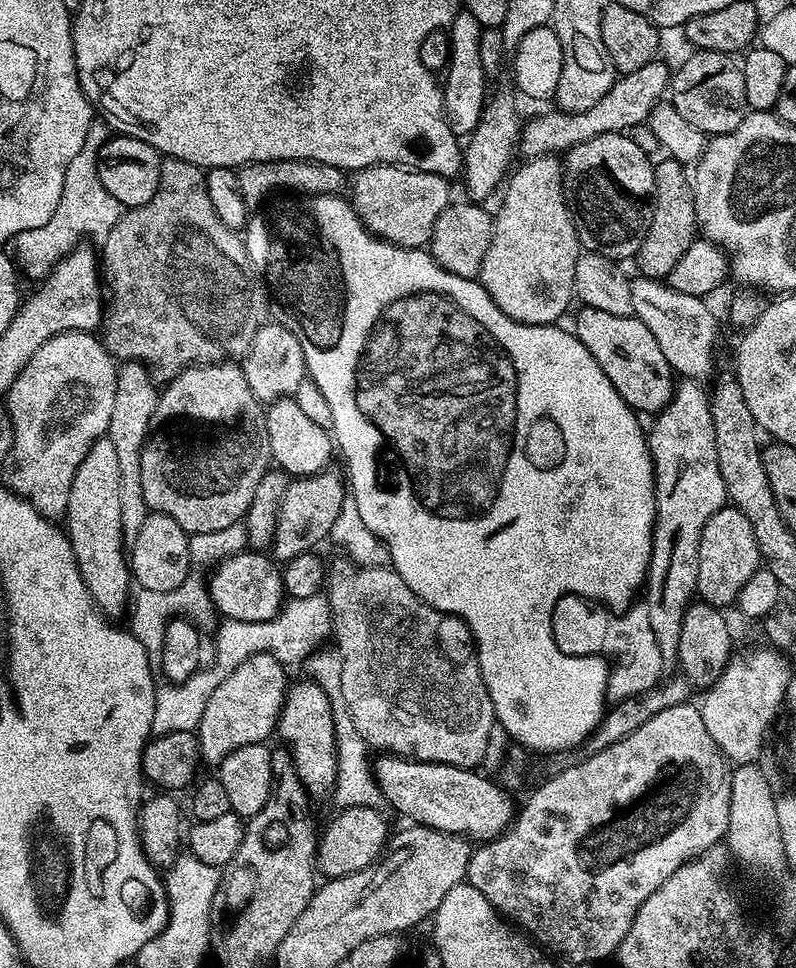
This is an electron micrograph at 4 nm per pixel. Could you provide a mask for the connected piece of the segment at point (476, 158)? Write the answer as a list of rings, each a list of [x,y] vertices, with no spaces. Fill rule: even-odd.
[[[494,92],[487,97],[482,118],[462,148],[464,153],[462,181],[464,180],[469,194],[472,195],[469,197],[476,202],[484,202],[496,187],[499,189],[505,183],[513,167],[512,159],[517,159],[518,156],[522,119],[520,120],[520,112],[516,109],[517,93]]]

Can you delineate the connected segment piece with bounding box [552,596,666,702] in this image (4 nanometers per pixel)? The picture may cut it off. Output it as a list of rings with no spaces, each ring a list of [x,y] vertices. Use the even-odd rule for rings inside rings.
[[[564,596],[554,606],[552,633],[557,642],[565,649],[576,654],[599,654],[608,661],[610,667],[606,696],[609,701],[632,700],[646,690],[655,688],[665,675],[666,669],[662,662],[662,650],[658,650],[658,638],[654,638],[654,626],[650,626],[647,603],[636,602],[630,608],[615,612],[605,608],[599,602],[587,600],[584,596]],[[576,624],[581,624],[584,627],[584,632],[576,632]]]

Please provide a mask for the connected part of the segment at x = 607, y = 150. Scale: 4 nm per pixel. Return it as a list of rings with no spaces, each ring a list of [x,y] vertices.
[[[611,132],[610,134],[598,134],[596,138],[590,138],[586,142],[582,142],[578,146],[568,149],[562,160],[564,169],[564,178],[570,188],[570,207],[572,215],[576,221],[576,232],[580,236],[580,243],[587,251],[601,252],[603,256],[611,256],[613,258],[621,258],[620,256],[635,257],[636,251],[642,246],[642,242],[646,238],[646,230],[650,230],[650,222],[652,221],[652,201],[656,195],[656,183],[654,182],[654,164],[648,156],[631,140],[631,135],[623,132]]]

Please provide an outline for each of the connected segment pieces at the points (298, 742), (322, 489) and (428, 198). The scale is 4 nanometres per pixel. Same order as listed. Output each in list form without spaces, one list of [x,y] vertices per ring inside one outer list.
[[[303,678],[297,682],[289,683],[288,693],[284,695],[284,705],[280,711],[280,722],[278,725],[278,736],[289,752],[292,753],[292,761],[296,767],[296,773],[300,781],[304,783],[304,789],[308,791],[309,797],[327,797],[335,786],[336,776],[336,748],[335,748],[335,714],[333,712],[334,700],[324,692],[322,686],[309,678]]]
[[[325,470],[317,472],[314,476],[289,479],[270,545],[271,555],[277,561],[298,558],[298,554],[313,551],[317,547],[315,544],[327,541],[331,537],[334,518],[338,518],[338,510],[342,510],[342,502],[346,495],[345,477],[340,477],[332,471]]]
[[[375,164],[369,168],[359,169],[355,176],[356,181],[353,184],[351,181],[350,184],[352,209],[373,236],[388,240],[399,248],[424,248],[431,241],[438,216],[442,214],[442,210],[446,210],[446,206],[453,199],[452,192],[448,189],[449,177],[439,176],[433,172],[419,172],[416,168],[406,168],[398,164]]]

